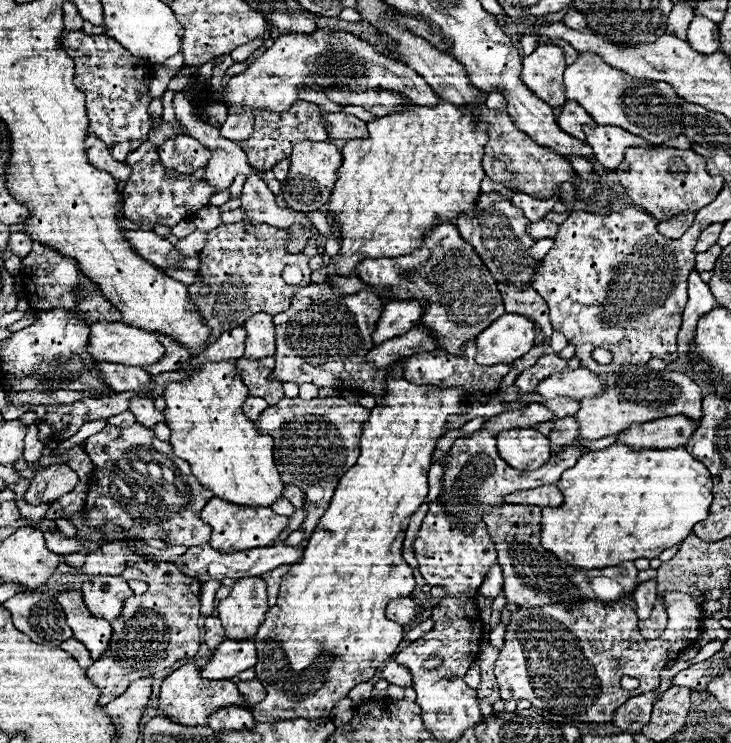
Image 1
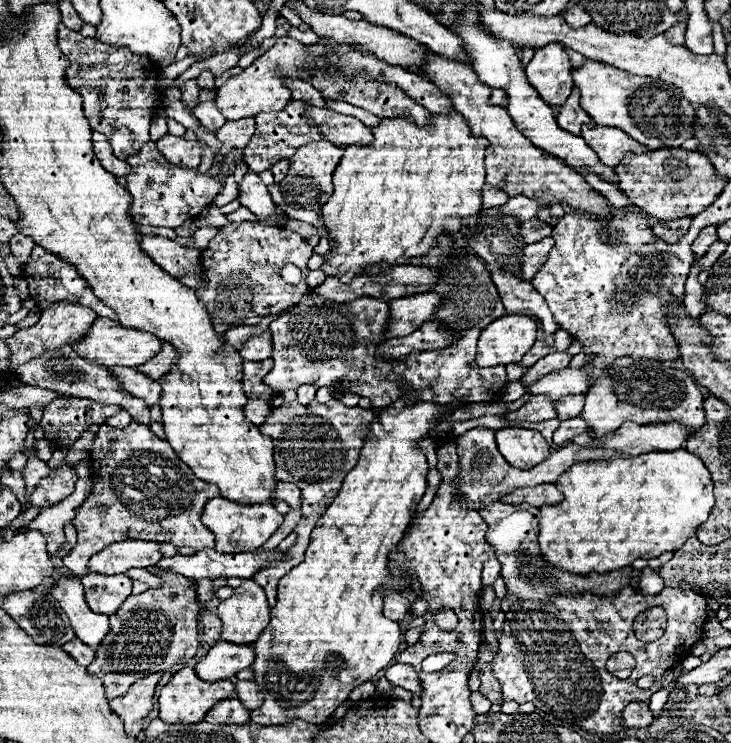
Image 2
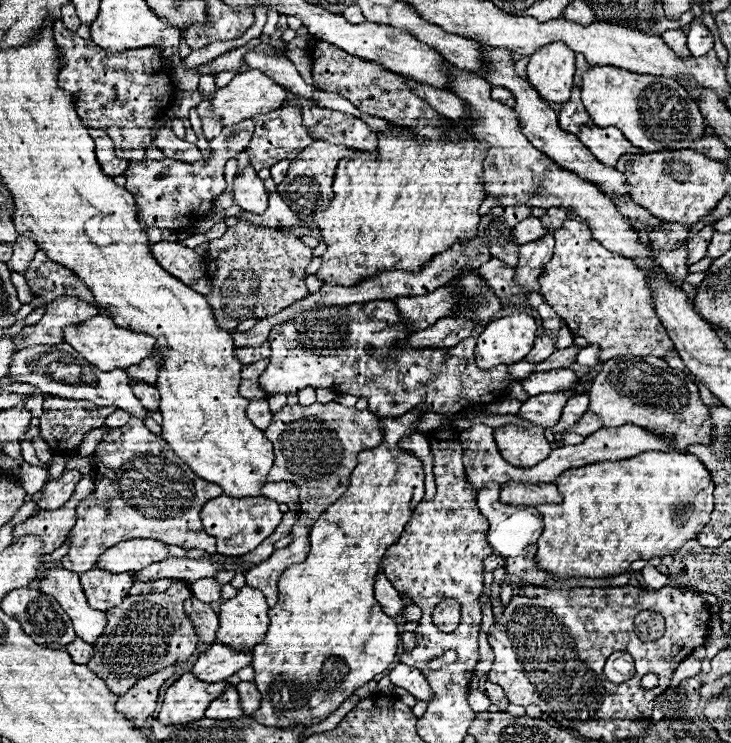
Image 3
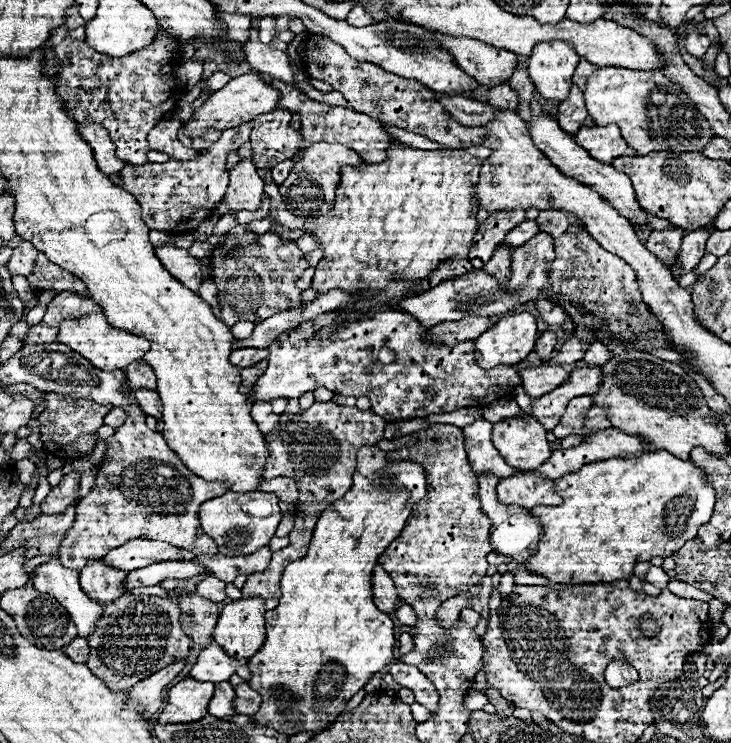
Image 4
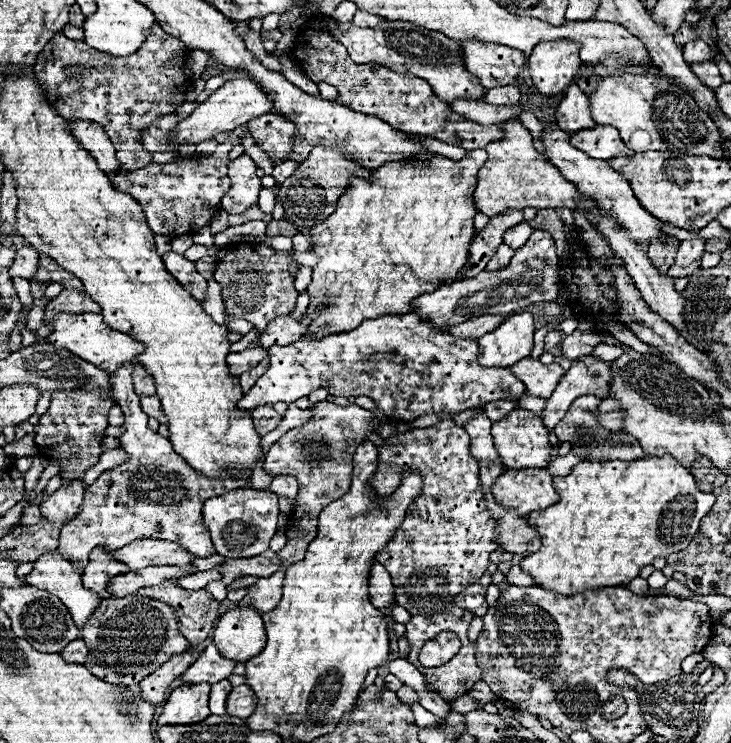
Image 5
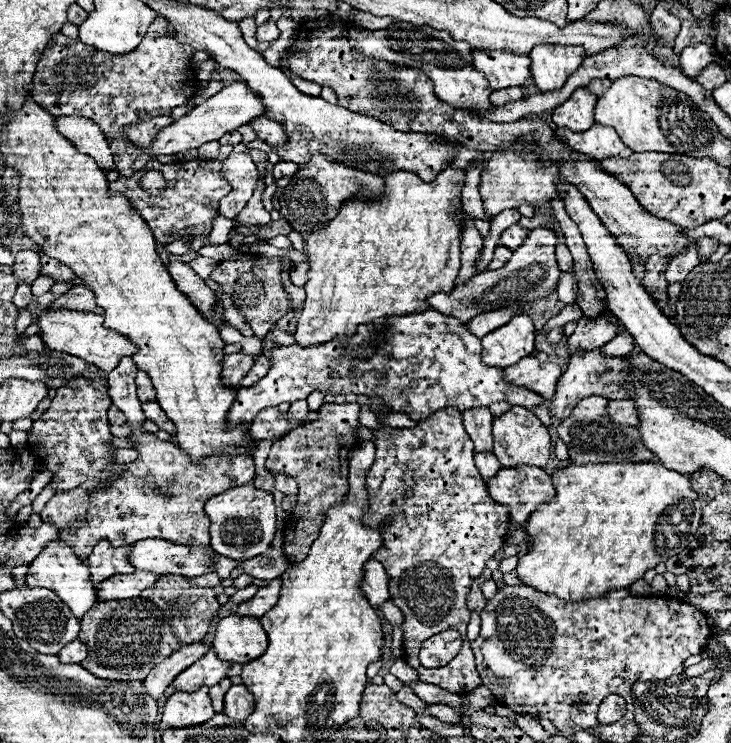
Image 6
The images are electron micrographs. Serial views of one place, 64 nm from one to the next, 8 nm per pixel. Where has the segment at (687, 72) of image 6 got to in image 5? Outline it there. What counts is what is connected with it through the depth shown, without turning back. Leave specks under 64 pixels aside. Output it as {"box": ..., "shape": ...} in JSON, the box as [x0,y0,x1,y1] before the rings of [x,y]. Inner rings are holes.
{"box":[682,40,712,66],"shape":[[[704,40],[688,42],[688,44],[682,48],[682,54],[684,54],[686,64],[690,64],[690,66],[712,60],[712,50],[710,50],[710,46],[708,46]]]}

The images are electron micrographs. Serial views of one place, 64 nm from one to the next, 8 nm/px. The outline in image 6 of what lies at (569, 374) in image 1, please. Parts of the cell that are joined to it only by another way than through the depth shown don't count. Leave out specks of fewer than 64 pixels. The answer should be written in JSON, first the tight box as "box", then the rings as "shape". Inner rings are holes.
{"box":[504,356,562,400],"shape":[[[526,356],[524,360],[512,364],[512,368],[504,368],[504,380],[516,386],[524,386],[546,400],[554,396],[556,384],[562,376],[562,370],[554,362],[540,362],[534,356]]]}

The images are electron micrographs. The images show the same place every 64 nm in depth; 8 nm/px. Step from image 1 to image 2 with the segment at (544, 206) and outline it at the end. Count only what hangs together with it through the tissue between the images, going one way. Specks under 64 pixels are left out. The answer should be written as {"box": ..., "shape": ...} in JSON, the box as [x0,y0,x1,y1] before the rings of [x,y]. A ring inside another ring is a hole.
{"box":[500,196,540,222],"shape":[[[514,196],[510,198],[506,204],[500,206],[500,214],[508,214],[514,216],[518,222],[536,218],[536,212],[540,210],[540,206],[534,200],[528,200],[526,196]]]}

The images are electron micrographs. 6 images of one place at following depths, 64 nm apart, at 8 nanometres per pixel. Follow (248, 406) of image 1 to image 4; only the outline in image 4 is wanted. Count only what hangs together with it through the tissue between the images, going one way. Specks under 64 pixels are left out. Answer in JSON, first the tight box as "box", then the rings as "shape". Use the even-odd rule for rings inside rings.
{"box":[252,402,280,434],"shape":[[[256,402],[252,406],[252,418],[258,424],[258,428],[260,428],[262,434],[268,434],[280,422],[280,416],[272,412],[270,402]]]}

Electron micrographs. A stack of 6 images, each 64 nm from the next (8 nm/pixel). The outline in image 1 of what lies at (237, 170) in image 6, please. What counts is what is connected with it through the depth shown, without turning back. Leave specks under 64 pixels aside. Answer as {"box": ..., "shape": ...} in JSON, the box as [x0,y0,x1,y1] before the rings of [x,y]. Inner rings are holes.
{"box":[242,174,312,228],"shape":[[[252,174],[248,176],[244,188],[242,188],[242,208],[246,210],[248,222],[260,222],[260,224],[272,224],[276,228],[290,228],[292,224],[304,224],[312,228],[312,224],[304,218],[302,212],[290,212],[276,204],[274,194],[270,188],[260,180],[260,176]]]}

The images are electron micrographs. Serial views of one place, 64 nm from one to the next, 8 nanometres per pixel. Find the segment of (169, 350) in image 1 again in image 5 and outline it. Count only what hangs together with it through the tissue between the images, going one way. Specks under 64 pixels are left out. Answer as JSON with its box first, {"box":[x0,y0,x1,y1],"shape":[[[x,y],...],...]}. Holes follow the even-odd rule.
{"box":[132,362,154,396],"shape":[[[134,362],[132,380],[134,380],[134,390],[136,390],[138,396],[154,396],[154,380],[152,380],[152,376],[148,374],[146,368],[142,368],[136,362]]]}

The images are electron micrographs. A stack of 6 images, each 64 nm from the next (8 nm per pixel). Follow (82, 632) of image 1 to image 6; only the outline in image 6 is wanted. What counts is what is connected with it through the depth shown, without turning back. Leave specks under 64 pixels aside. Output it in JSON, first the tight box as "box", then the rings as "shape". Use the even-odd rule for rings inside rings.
{"box":[26,540,96,618],"shape":[[[62,540],[48,542],[42,548],[42,552],[28,564],[26,586],[28,588],[48,588],[48,590],[52,590],[60,600],[64,600],[64,604],[68,604],[72,608],[76,618],[82,618],[96,604],[96,594],[92,592],[92,582],[88,580],[88,568],[72,552],[72,548]]]}

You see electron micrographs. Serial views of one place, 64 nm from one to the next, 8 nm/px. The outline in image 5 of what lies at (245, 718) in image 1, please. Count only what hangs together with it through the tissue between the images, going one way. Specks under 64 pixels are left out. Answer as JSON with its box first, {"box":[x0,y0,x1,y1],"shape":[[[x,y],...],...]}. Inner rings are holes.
{"box":[210,680,232,714],"shape":[[[228,680],[212,684],[212,690],[210,690],[210,710],[212,710],[212,714],[226,714],[226,698],[228,698],[230,690],[232,690],[232,684]]]}

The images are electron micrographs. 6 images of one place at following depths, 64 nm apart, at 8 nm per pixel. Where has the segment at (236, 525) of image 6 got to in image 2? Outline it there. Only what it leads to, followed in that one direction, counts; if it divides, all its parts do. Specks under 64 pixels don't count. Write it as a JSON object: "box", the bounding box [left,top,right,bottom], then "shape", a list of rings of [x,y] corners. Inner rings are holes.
{"box":[202,498,284,552],"shape":[[[212,498],[206,502],[202,512],[202,524],[216,536],[218,552],[254,552],[258,550],[282,524],[284,516],[274,508],[272,502],[242,504],[224,498]]]}

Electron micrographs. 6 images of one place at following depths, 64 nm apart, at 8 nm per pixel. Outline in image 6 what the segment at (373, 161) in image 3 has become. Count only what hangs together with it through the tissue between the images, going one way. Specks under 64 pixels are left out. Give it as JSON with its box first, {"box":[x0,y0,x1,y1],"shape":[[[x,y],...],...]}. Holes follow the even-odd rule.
{"box":[294,166,464,346],"shape":[[[448,166],[446,170],[442,170],[432,182],[424,182],[420,180],[416,174],[412,172],[404,172],[404,170],[398,170],[398,172],[390,172],[386,174],[386,190],[384,190],[384,196],[378,198],[378,200],[350,200],[342,206],[340,214],[322,230],[314,232],[308,236],[306,240],[306,256],[308,256],[308,280],[304,284],[304,290],[306,290],[306,302],[304,302],[304,310],[298,318],[298,330],[294,334],[296,338],[296,344],[298,346],[318,346],[318,344],[326,344],[330,340],[336,340],[336,338],[350,338],[356,334],[358,326],[360,324],[368,324],[372,328],[380,328],[386,324],[388,318],[392,316],[404,316],[404,314],[416,314],[416,312],[424,312],[428,310],[430,306],[426,304],[428,296],[436,294],[436,292],[446,292],[450,294],[452,288],[454,288],[454,280],[456,280],[456,272],[460,268],[460,226],[458,226],[458,220],[448,216],[450,208],[452,206],[458,206],[460,204],[460,190],[464,186],[464,170],[458,170],[458,168],[452,168]]]}

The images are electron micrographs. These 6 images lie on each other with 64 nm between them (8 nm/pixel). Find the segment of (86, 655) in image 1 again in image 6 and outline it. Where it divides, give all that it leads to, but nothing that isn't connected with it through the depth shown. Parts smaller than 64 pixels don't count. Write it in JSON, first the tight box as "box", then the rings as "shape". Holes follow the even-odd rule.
{"box":[58,640,86,664],"shape":[[[74,640],[72,644],[64,646],[58,656],[60,656],[60,660],[64,660],[64,664],[80,664],[86,656],[86,648],[78,640]]]}

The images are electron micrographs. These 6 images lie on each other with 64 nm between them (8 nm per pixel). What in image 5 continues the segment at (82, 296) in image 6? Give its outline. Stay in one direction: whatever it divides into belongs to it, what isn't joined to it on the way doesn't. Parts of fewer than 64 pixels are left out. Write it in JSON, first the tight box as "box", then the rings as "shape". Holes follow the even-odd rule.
{"box":[36,288,100,340],"shape":[[[68,288],[64,290],[58,298],[50,300],[50,304],[46,306],[46,314],[44,314],[44,324],[36,330],[36,336],[40,336],[40,340],[46,340],[50,334],[48,328],[48,320],[52,318],[52,314],[60,314],[60,312],[68,312],[68,314],[82,314],[82,312],[100,312],[100,306],[84,292],[84,290],[76,290],[76,288]]]}

